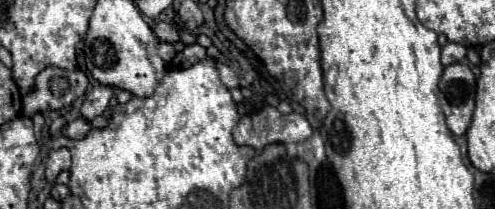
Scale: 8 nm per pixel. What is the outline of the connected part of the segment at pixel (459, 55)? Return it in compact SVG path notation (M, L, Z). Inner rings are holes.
M449 42L449 44L443 46L441 62L443 62L443 66L449 66L449 64L453 64L453 62L461 62L461 60L465 60L465 56L467 56L467 50L465 50L463 44Z

